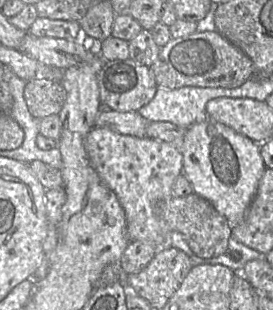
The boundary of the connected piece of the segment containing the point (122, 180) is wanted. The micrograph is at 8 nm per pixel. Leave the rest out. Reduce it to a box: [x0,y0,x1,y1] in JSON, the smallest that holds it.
[84,127,183,246]

